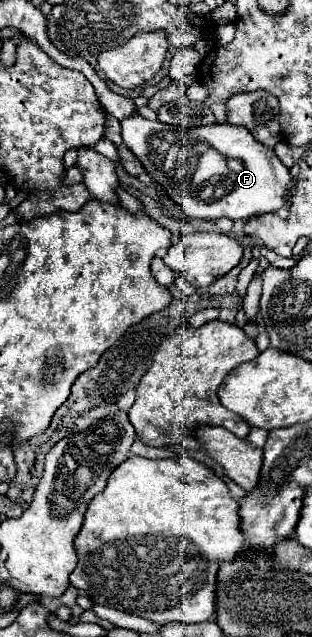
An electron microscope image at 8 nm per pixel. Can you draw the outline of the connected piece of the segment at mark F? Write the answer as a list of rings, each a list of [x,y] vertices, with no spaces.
[[[133,114],[121,120],[121,128],[127,148],[191,218],[217,220],[225,216],[229,220],[249,220],[277,212],[289,200],[293,188],[289,170],[271,148],[257,142],[243,126],[211,124],[177,132],[167,124]]]

